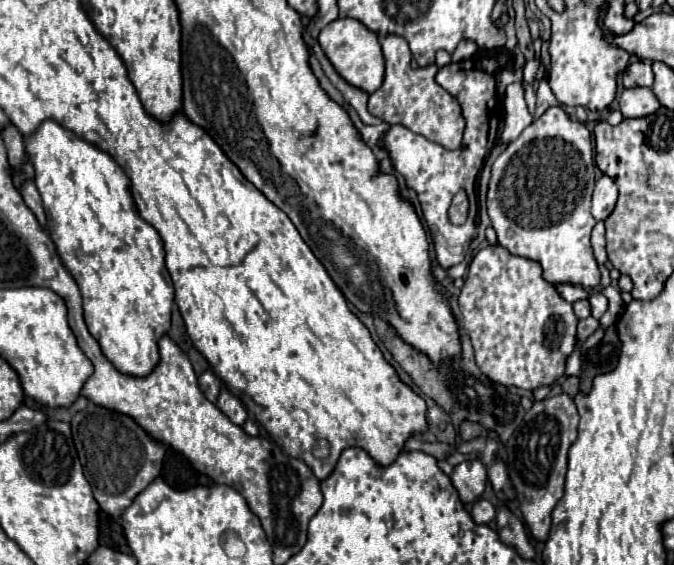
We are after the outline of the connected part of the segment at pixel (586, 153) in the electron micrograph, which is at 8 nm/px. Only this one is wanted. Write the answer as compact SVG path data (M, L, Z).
M548 108L522 134L512 140L492 166L488 188L488 216L498 234L498 244L510 254L536 260L544 268L544 278L552 284L570 282L584 288L600 284L600 270L592 254L590 232L596 224L590 212L590 196L594 190L594 158L588 128L570 118L562 108Z

